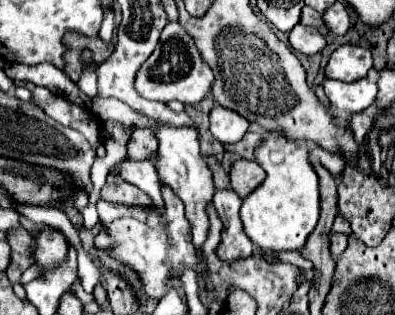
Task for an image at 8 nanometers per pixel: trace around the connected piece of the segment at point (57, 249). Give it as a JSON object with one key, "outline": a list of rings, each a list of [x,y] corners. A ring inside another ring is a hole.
{"outline":[[[44,230],[36,240],[36,260],[46,270],[50,270],[60,258],[64,258],[68,250],[68,242],[58,230]]]}

